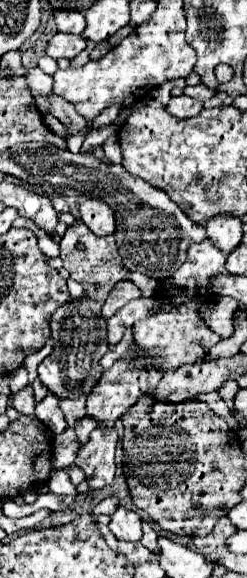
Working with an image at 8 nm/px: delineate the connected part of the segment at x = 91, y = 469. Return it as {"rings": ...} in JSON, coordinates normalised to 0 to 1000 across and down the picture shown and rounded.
{"rings":[[[385,739],[360,763],[328,770],[304,804],[336,811],[368,846],[409,846],[457,832],[466,822],[466,739]]]}

